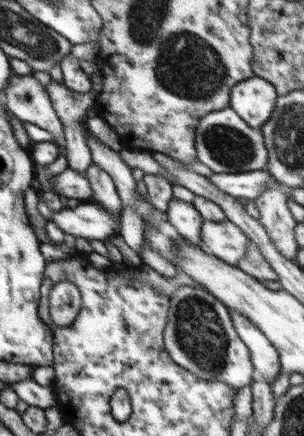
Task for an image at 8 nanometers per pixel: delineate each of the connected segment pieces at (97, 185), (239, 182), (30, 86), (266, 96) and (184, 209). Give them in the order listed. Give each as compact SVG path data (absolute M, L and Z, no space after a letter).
M96 164L88 166L85 176L90 182L93 198L89 200L92 204L100 204L101 208L109 211L109 214L117 216L122 211L121 201L118 197L112 178Z
M266 169L242 174L213 173L207 180L229 196L251 199L252 202L267 188L268 182L275 181Z
M10 74L6 88L6 106L12 114L24 123L32 123L43 128L53 137L53 142L65 156L66 140L63 124L52 102L46 94L44 85L33 74L18 76Z
M252 75L232 87L229 106L248 126L258 129L272 116L277 97L270 81Z
M173 199L169 203L168 211L168 221L174 228L176 232L186 242L202 248L207 251L206 245L202 243L202 225L205 222L202 216L194 209L192 203L181 202L180 200Z

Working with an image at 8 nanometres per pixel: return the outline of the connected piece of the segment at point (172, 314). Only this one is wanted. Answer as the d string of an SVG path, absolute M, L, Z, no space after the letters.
M187 285L170 297L163 342L178 366L204 380L220 380L232 387L248 386L253 381L250 353L234 328L229 308L206 290Z

